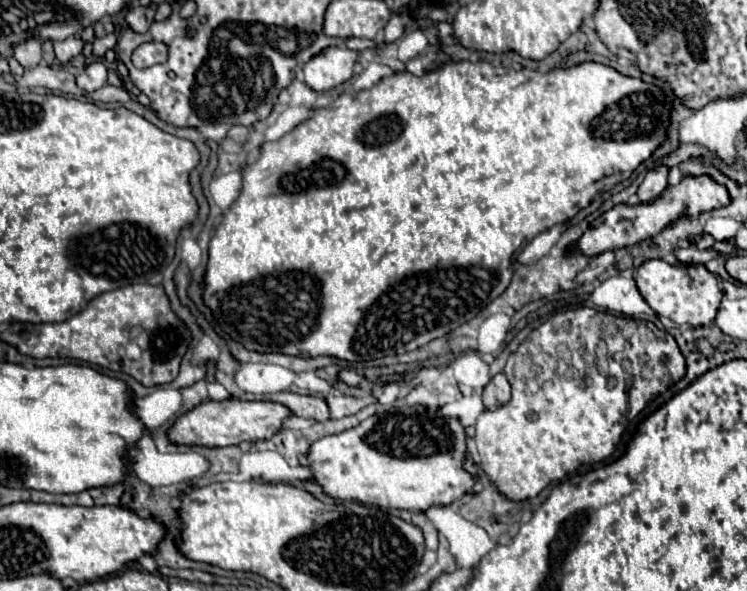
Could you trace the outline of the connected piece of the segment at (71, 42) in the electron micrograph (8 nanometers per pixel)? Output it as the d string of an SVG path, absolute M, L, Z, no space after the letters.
M67 37L63 41L55 41L53 49L55 49L55 57L61 63L67 63L71 57L75 57L83 51L83 41L79 37Z

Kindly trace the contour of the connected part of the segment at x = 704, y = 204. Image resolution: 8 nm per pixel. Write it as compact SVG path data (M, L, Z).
M709 175L683 177L675 187L667 185L667 189L657 199L653 199L653 203L637 203L637 205L619 203L613 209L599 215L597 219L593 219L589 229L579 237L577 251L583 253L585 257L595 257L603 251L617 251L621 247L631 247L635 243L641 243L641 241L657 235L657 231L661 231L661 227L669 227L669 223L673 223L673 219L681 219L681 215L697 217L705 211L713 211L713 209L725 207L729 203L731 203L731 195L729 195L727 187L719 185Z

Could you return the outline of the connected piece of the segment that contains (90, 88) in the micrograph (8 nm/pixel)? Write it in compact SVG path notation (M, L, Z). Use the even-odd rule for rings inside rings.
M101 61L89 63L83 73L77 75L77 87L81 87L87 93L93 93L101 89L107 83L107 67Z

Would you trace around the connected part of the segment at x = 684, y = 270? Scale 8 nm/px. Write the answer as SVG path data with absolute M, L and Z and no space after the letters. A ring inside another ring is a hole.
M649 259L637 267L635 283L653 311L671 319L677 325L711 325L717 315L717 307L723 299L723 291L719 289L715 277L705 269L705 265L669 265L663 259Z

